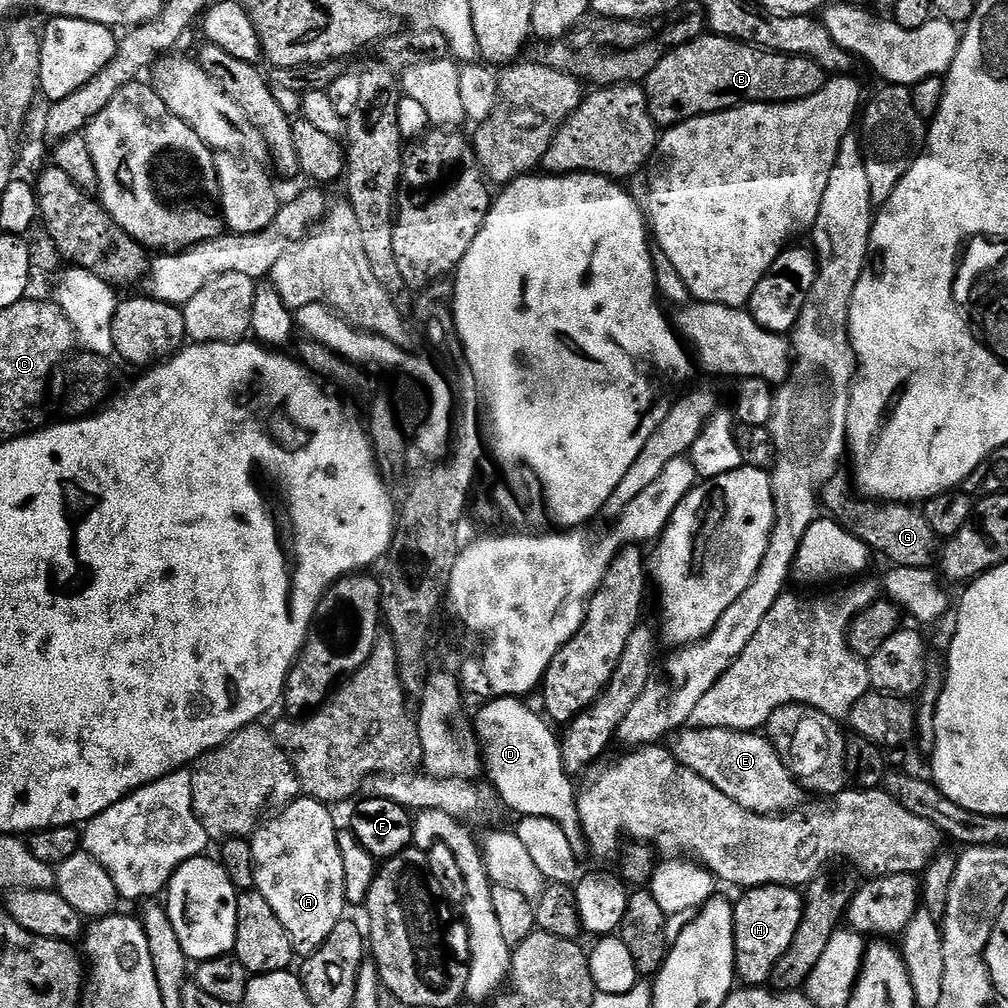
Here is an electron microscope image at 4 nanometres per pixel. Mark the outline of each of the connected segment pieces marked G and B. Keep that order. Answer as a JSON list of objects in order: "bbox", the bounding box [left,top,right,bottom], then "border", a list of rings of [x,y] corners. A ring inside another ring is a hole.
[{"bbox":[822,474,938,568],"border":[[[837,474],[826,482],[822,491],[822,504],[825,509],[828,507],[832,511],[829,513],[835,519],[864,541],[869,549],[881,548],[892,559],[893,565],[901,568],[927,568],[937,559],[938,537],[934,530],[930,530],[930,522],[926,522],[919,507],[895,502],[873,502],[867,498],[857,499],[849,477],[844,474]]]},{"bbox":[642,34,826,130],"border":[[[705,34],[686,46],[670,50],[650,70],[642,87],[649,100],[650,114],[661,129],[667,130],[690,118],[737,108],[739,104],[789,104],[805,100],[826,82],[826,73],[809,56],[785,56],[759,46]]]}]

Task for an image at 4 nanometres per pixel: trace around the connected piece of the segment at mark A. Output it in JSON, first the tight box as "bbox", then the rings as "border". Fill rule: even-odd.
{"bbox":[250,798,348,958],"border":[[[297,798],[268,818],[273,820],[265,819],[250,837],[256,875],[255,891],[266,898],[266,902],[270,902],[270,910],[278,914],[278,922],[282,922],[290,938],[293,953],[300,958],[313,956],[324,945],[334,926],[340,924],[340,911],[348,904],[346,869],[342,867],[342,850],[338,850],[338,827],[332,812],[329,805],[318,800]]]}

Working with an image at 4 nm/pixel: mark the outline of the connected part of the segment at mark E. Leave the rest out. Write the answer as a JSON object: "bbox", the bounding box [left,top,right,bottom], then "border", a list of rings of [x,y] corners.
{"bbox":[670,726,805,816],"border":[[[688,726],[671,737],[670,751],[679,764],[694,770],[694,774],[722,790],[726,798],[760,816],[794,812],[805,803],[804,792],[800,789],[803,787],[780,761],[776,747],[771,740],[756,732]]]}

